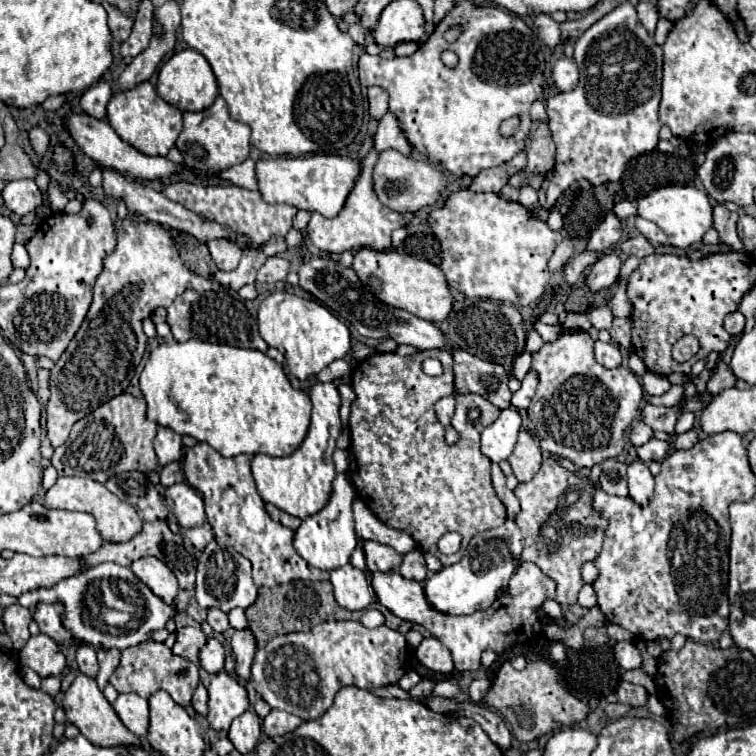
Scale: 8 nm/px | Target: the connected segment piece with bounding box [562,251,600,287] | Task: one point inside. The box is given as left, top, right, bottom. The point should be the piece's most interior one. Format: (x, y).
(573, 269)

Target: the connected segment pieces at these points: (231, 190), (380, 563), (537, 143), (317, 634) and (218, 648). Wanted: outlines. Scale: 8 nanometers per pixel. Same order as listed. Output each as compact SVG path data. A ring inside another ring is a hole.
M172 183L164 189L164 195L180 205L184 205L186 209L216 221L216 223L224 223L230 229L244 233L252 239L254 245L262 245L264 241L268 241L272 235L286 235L292 227L292 219L296 215L296 207L292 205L272 205L266 203L260 195L260 191L250 191L244 187L236 187L236 185L196 185L196 183Z
M366 541L364 551L366 551L366 565L370 571L372 571L372 567L378 571L394 571L394 569L398 571L398 567L402 563L402 555L396 549L392 549L390 545Z
M542 121L534 135L530 137L530 143L526 147L526 167L522 169L524 173L538 173L546 177L554 165L554 141L550 137L548 123Z
M330 621L312 627L302 633L276 635L268 641L264 649L258 649L252 661L252 685L256 693L272 707L280 711L294 713L304 721L322 717L334 701L334 695L346 687L354 685L360 689L376 689L386 685L396 685L406 673L406 641L404 635L380 625L376 629L366 629L360 621Z
M208 639L206 647L200 651L200 665L210 675L216 675L224 667L224 647L216 639Z

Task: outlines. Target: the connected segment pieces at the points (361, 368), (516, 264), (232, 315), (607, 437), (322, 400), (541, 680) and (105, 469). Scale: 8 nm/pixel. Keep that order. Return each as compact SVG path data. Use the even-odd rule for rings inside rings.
M420 351L416 355L398 355L398 353L374 353L368 359L360 361L352 371L352 381L356 399L352 403L350 413L350 449L348 449L348 479L356 487L356 495L370 507L370 511L388 527L406 531L418 541L426 545L444 565L454 565L464 557L468 543L474 535L496 529L506 521L506 509L496 497L490 481L490 459L480 453L480 433L488 423L494 423L500 415L500 409L488 403L480 395L456 395L452 385L452 355L448 351ZM436 357L444 365L444 373L440 377L428 377L422 373L422 359ZM456 395L456 411L452 417L452 427L460 433L460 441L454 447L444 443L444 425L438 421L434 413L434 405L438 399ZM470 407L478 407L482 411L480 423L470 425L466 419L466 411ZM450 531L462 535L462 549L454 555L444 555L438 549L438 539Z
M456 191L444 207L428 215L428 223L442 245L442 265L448 283L464 297L510 301L516 307L534 303L546 289L548 261L556 245L566 237L550 231L544 221L534 219L520 203L508 203L494 193Z
M210 289L210 291L204 291L204 293L184 291L168 307L168 323L172 327L176 341L200 339L200 341L208 341L208 343L222 343L222 345L232 345L232 347L258 349L262 353L268 351L266 341L258 333L258 323L250 315L250 311L244 307L244 301L238 299L236 295L224 291L224 289Z
M564 331L556 341L544 343L544 347L532 355L530 369L538 373L538 389L528 407L528 419L542 451L564 457L576 467L594 467L604 459L618 457L622 453L624 433L634 421L642 401L642 385L630 369L604 369L598 365L594 359L594 339L588 331Z
M336 379L330 383L316 383L310 389L312 423L300 449L296 449L292 455L286 455L286 457L272 457L266 453L258 453L252 457L252 475L254 475L260 497L266 503L272 503L278 509L290 515L296 515L300 519L306 519L318 513L326 505L332 491L332 479L336 475L332 453L336 447L336 439L342 431L342 421L338 413L340 395L336 389L340 381L346 381L346 379Z
M508 661L502 667L492 682L490 691L482 699L488 707L500 711L512 727L512 733L518 741L532 741L538 739L560 725L574 725L588 717L590 707L574 697L558 679L558 671L552 663L546 661L530 661L524 671L516 671Z
M122 393L108 403L100 405L86 417L86 427L82 431L82 421L78 421L72 431L70 439L56 447L52 455L52 465L56 467L58 475L78 475L88 477L98 483L104 483L108 477L122 473L122 471L142 471L150 473L158 467L156 453L152 449L152 441L156 437L158 425L146 419L146 403L144 399L132 397Z

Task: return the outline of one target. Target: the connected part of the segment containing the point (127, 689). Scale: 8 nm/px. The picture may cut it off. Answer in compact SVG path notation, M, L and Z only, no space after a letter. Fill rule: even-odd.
M144 641L124 649L122 661L110 677L110 683L118 693L138 693L140 697L148 699L158 689L164 689L174 701L184 703L184 707L190 705L198 681L200 681L198 667L192 661L172 655L172 651L164 643L152 643L152 641Z

